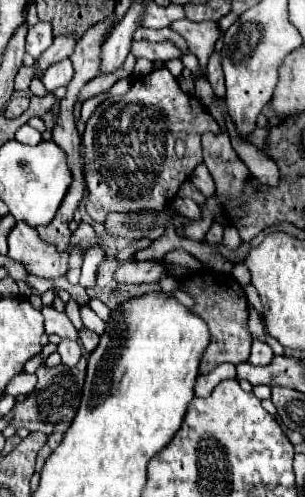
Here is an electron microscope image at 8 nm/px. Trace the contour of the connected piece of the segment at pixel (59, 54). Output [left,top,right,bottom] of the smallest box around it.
[36,35,78,77]

